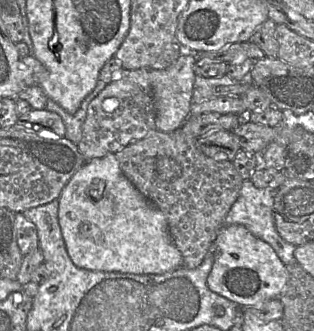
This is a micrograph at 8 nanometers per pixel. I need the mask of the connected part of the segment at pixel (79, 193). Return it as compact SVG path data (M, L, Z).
M114 153L86 161L58 201L61 232L76 267L138 275L164 274L182 267L182 254L171 239L164 214L125 177Z

